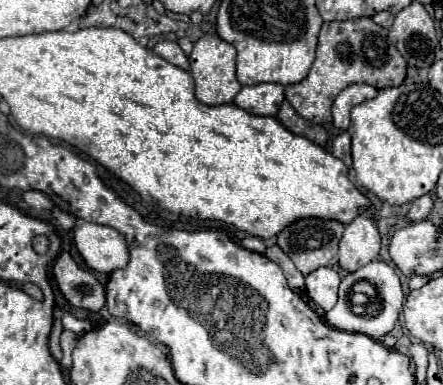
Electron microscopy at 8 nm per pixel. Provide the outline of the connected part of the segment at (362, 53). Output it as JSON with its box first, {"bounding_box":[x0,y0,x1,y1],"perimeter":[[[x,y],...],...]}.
{"bounding_box":[285,17,407,125],"perimeter":[[[367,17],[347,21],[325,21],[319,33],[317,57],[309,69],[309,75],[293,85],[285,87],[287,101],[295,111],[311,123],[325,125],[331,121],[331,105],[335,97],[353,83],[367,83],[377,89],[399,87],[405,79],[407,61],[387,39],[387,29],[379,27]]]}

